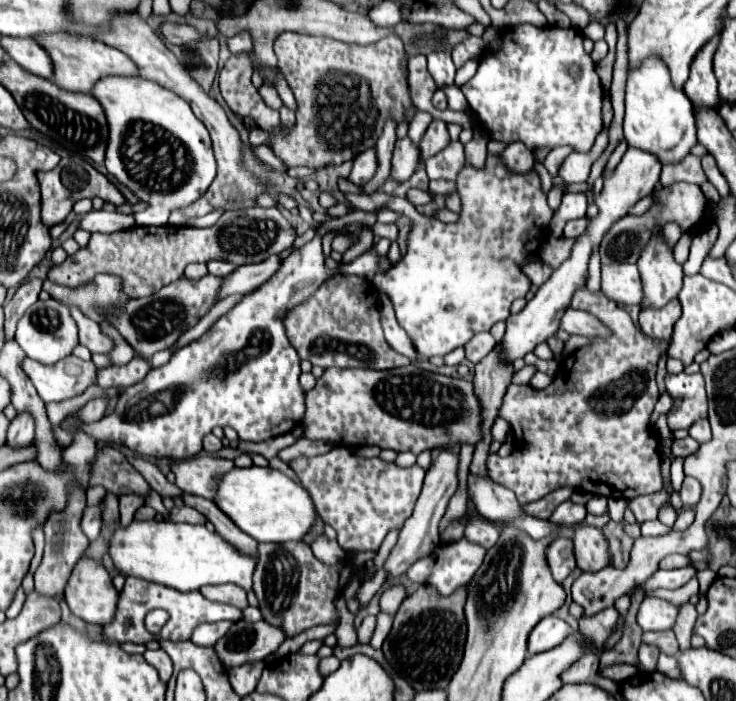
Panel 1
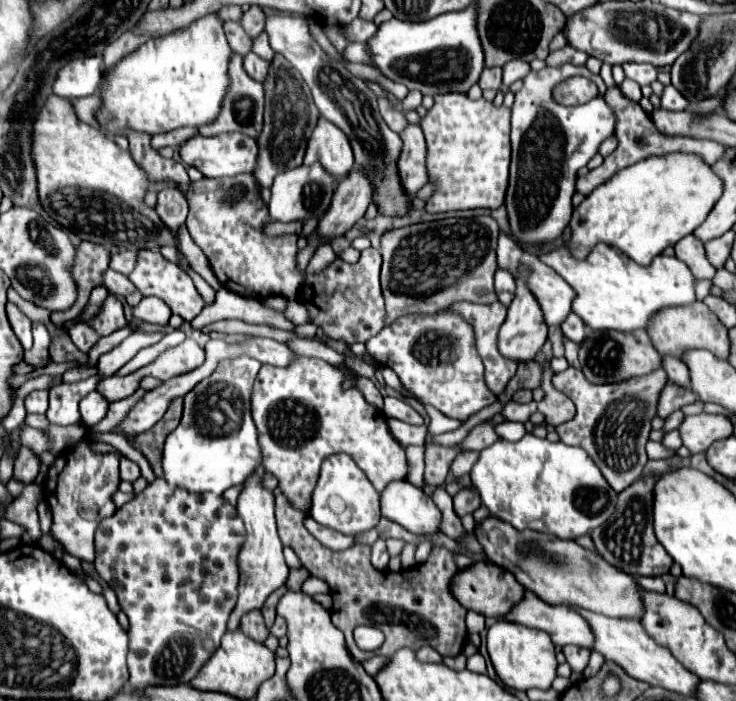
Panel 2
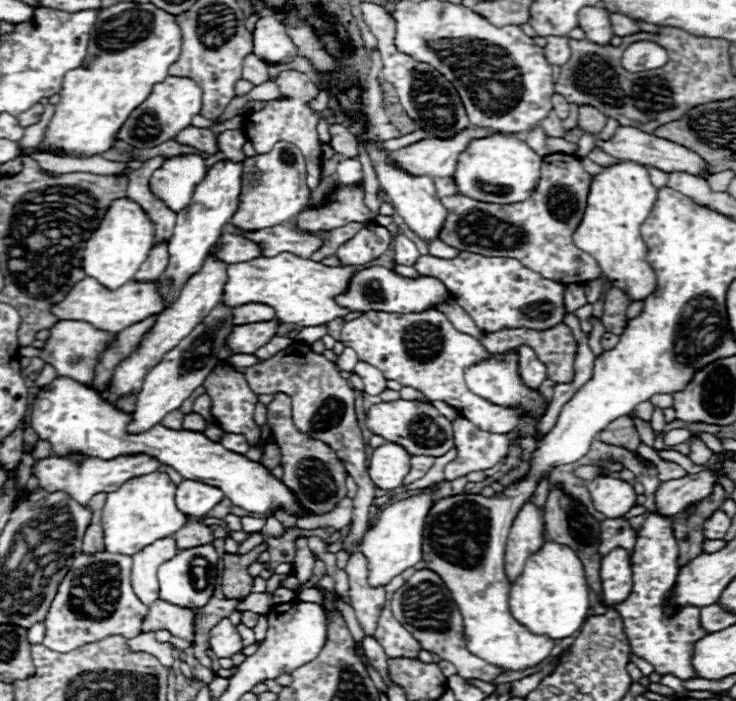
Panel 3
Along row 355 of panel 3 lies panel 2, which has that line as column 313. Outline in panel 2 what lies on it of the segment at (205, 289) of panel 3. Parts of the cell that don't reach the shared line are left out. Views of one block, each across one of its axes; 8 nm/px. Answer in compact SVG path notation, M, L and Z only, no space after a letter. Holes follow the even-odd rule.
M324 118L318 120L318 126L308 140L308 150L304 156L306 166L312 166L314 162L320 162L322 168L332 178L336 178L336 182L346 178L354 166L352 148L346 134Z

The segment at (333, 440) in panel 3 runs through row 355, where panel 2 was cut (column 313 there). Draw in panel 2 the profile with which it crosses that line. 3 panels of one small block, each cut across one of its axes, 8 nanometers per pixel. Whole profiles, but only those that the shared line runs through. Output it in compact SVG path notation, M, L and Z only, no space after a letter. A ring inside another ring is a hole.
M366 248L356 264L348 264L336 258L326 270L304 278L304 290L300 290L298 302L310 312L310 318L320 326L326 336L344 340L348 346L354 342L366 342L384 328L384 298L380 290L380 264L382 256L374 248Z

